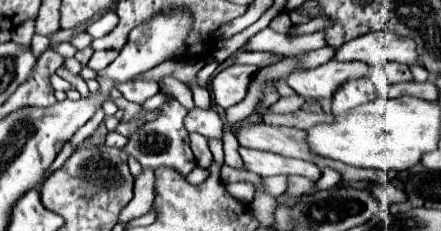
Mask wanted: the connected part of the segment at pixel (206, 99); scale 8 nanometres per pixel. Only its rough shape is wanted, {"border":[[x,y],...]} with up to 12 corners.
{"border":[[193,87],[193,101],[199,109],[211,109],[207,89]]}

